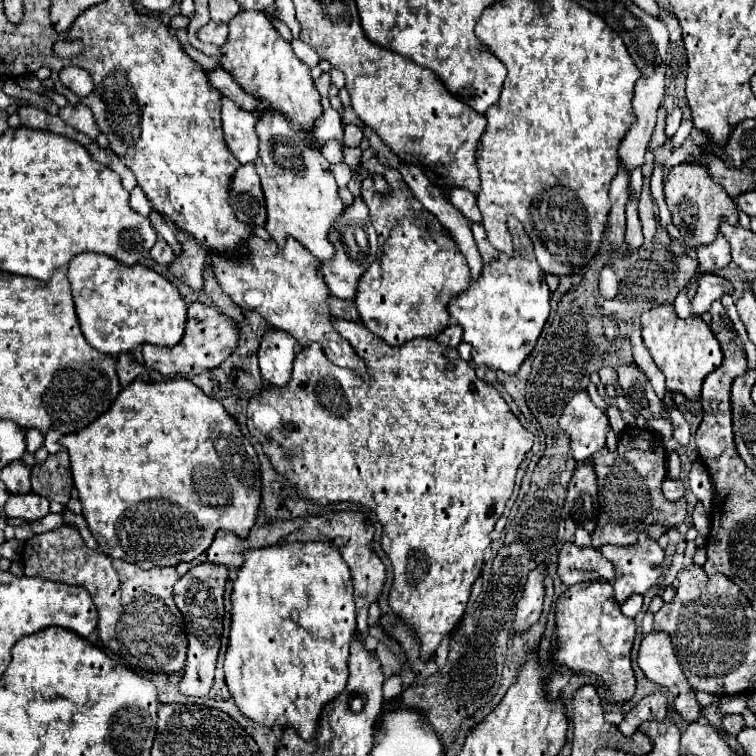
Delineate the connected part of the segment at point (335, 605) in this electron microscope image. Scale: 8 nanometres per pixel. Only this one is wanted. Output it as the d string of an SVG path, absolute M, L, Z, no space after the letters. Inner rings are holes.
M327 542L249 550L233 582L231 602L233 624L225 654L225 680L239 712L259 726L293 728L303 740L313 740L323 706L341 694L347 684L347 660L355 636L351 574L339 550Z

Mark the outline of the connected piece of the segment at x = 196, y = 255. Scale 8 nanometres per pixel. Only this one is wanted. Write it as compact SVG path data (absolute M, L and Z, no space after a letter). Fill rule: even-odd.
M175 230L175 236L183 244L183 254L177 256L177 260L171 264L169 272L179 282L189 286L193 292L199 292L199 290L203 290L203 270L207 266L209 254L203 252L203 248L197 246L195 240L189 238L187 234Z

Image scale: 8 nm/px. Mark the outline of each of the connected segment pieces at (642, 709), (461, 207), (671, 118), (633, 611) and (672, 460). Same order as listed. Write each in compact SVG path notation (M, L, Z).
M663 692L649 694L641 702L637 702L633 706L633 710L623 718L623 722L619 724L619 732L623 736L633 736L641 722L645 722L645 720L665 720L665 714L667 714L665 694Z
M457 188L457 190L451 190L449 200L469 222L481 222L481 212L477 208L477 196L473 192Z
M675 108L673 112L669 112L667 114L667 126L665 126L665 134L667 134L667 138L669 136L675 136L675 132L677 132L677 128L679 128L679 124L681 124L681 110L679 108Z
M633 594L633 596L621 606L621 612L623 612L625 616L629 616L629 618L635 618L635 616L639 614L641 606L643 606L643 596L641 596L641 594Z
M671 452L669 458L667 458L667 476L677 480L679 474L681 474L681 460L679 460L677 452Z

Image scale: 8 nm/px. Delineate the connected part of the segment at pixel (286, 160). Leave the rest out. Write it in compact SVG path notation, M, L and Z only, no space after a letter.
M265 112L263 118L257 124L257 134L259 134L259 158L255 160L257 174L261 176L261 186L265 192L265 202L267 202L267 224L265 228L269 230L271 238L277 242L277 246L283 250L283 244L287 238L295 238L299 244L303 244L313 256L319 260L331 260L335 256L335 248L329 242L329 232L331 224L335 224L339 212L347 208L347 204L339 196L339 186L333 178L331 164L325 160L325 156L315 150L309 140L305 140L303 134L295 132L289 128L287 118L277 112Z

